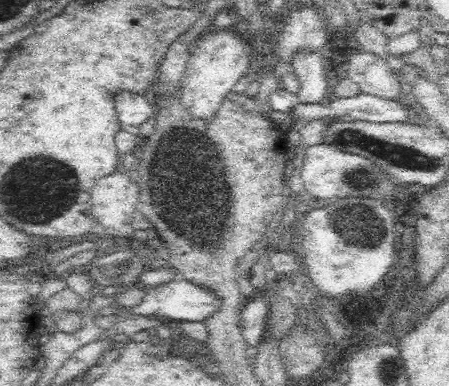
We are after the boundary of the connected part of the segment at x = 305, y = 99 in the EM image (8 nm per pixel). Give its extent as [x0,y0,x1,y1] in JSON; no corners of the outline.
[290,50,331,103]

